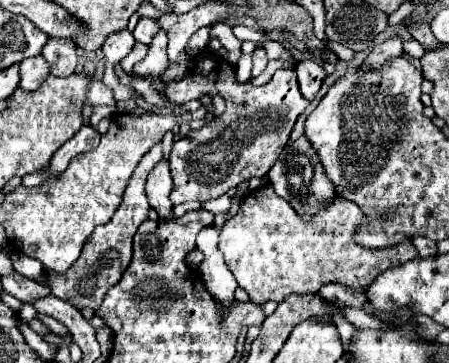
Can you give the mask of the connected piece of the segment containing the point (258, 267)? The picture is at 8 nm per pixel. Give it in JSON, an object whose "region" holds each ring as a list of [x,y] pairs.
{"region":[[[264,185],[256,191],[250,191],[242,199],[238,213],[224,223],[224,227],[220,231],[218,247],[224,255],[228,269],[236,277],[238,285],[250,295],[250,301],[254,301],[258,305],[262,305],[266,301],[280,303],[282,299],[286,299],[286,295],[292,295],[292,293],[316,293],[326,283],[342,283],[350,289],[370,287],[370,283],[386,269],[392,269],[394,265],[402,265],[406,261],[416,259],[418,253],[416,253],[412,241],[408,241],[408,239],[404,239],[402,243],[398,243],[390,249],[382,249],[382,251],[368,251],[368,249],[356,245],[354,231],[360,225],[360,221],[364,221],[364,213],[356,203],[334,197],[334,203],[324,205],[322,211],[310,223],[306,223],[296,215],[296,211],[290,207],[290,203],[286,203],[282,197],[278,197],[274,193],[272,185]]]}

